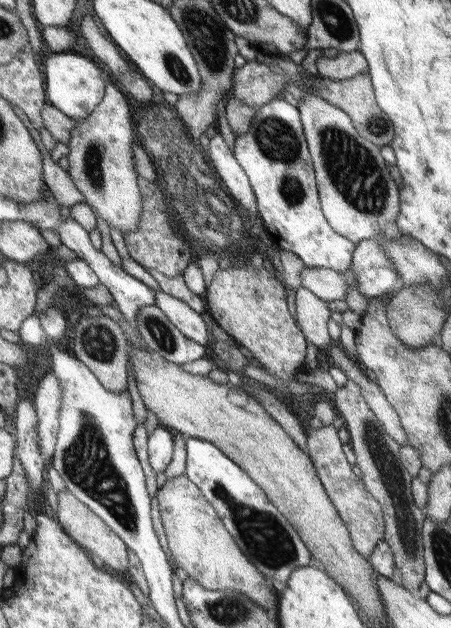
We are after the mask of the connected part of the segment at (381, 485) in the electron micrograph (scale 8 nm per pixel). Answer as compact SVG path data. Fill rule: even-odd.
M347 380L341 388L337 388L333 395L333 407L345 421L349 433L348 444L355 456L355 465L360 469L361 479L368 489L369 495L377 501L383 509L384 539L390 547L394 560L394 571L389 579L393 583L415 593L421 580L424 579L425 559L421 527L424 513L411 501L409 493L409 475L405 469L399 469L399 444L381 427L380 420L373 415L360 391L360 387Z

